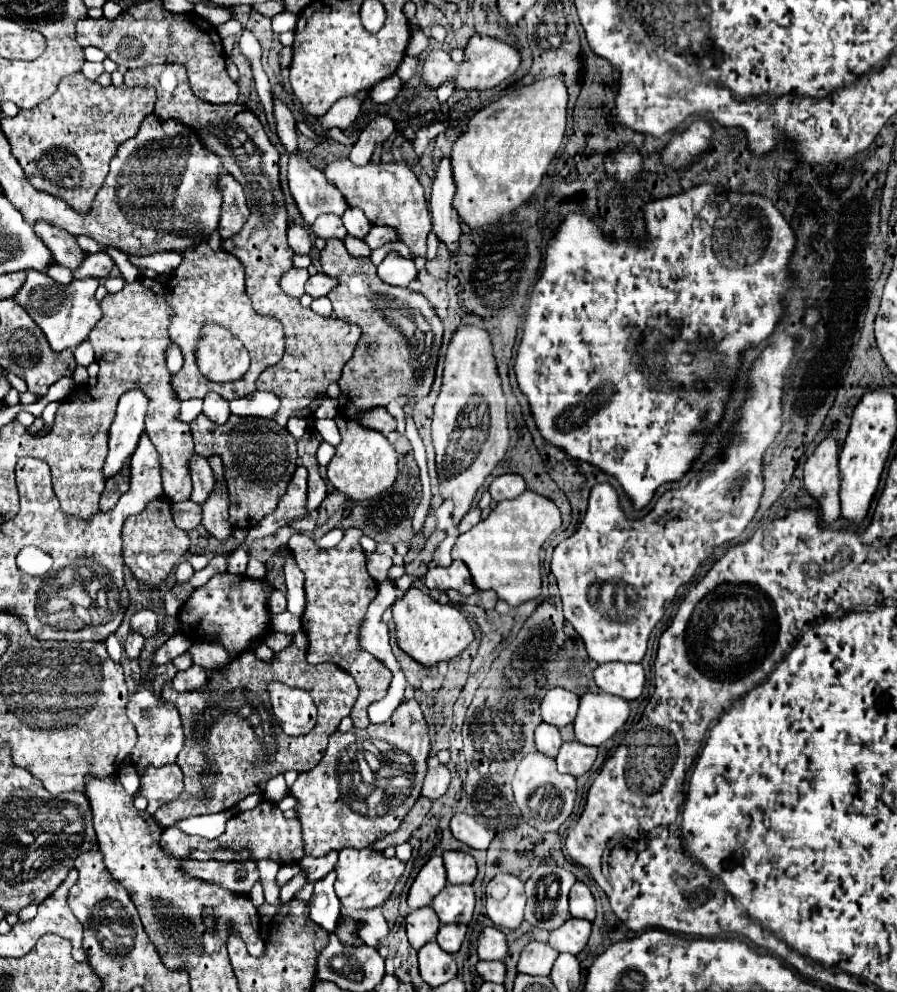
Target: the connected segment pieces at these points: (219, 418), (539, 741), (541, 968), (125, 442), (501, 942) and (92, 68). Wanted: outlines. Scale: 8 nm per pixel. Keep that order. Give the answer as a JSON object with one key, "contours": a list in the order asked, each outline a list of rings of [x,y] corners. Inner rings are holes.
{"contours":[[[[210,393],[204,397],[204,415],[208,419],[212,419],[214,423],[226,423],[230,417],[230,409],[228,409],[228,401],[222,399],[218,393]]],[[[540,723],[536,727],[536,749],[548,757],[556,757],[558,755],[558,749],[562,745],[562,737],[560,737],[560,731],[558,727],[554,725],[548,725],[548,723]]],[[[530,941],[518,961],[518,971],[526,975],[550,975],[550,969],[558,957],[558,951],[554,951],[548,943]]],[[[126,391],[118,403],[110,427],[110,451],[104,463],[104,477],[110,479],[126,469],[126,459],[134,453],[146,417],[148,399],[142,391]]],[[[486,927],[480,933],[478,939],[478,957],[492,961],[492,959],[504,959],[508,951],[506,935],[498,927]]],[[[84,63],[82,73],[88,81],[96,81],[104,73],[104,67],[102,67],[102,63]]]]}

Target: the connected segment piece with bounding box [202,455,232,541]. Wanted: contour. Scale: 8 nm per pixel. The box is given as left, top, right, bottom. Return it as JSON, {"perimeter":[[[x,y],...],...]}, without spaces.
{"perimeter":[[[210,455],[208,463],[214,471],[214,491],[208,495],[206,503],[202,503],[202,525],[214,535],[218,541],[224,541],[232,535],[232,527],[226,519],[226,507],[230,505],[230,495],[226,495],[224,479],[224,465],[220,455]]]}

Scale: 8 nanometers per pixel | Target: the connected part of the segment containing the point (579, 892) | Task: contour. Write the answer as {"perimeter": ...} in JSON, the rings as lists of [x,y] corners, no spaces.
{"perimeter":[[[576,881],[570,891],[570,913],[572,917],[588,921],[594,921],[596,917],[596,901],[582,881]]]}

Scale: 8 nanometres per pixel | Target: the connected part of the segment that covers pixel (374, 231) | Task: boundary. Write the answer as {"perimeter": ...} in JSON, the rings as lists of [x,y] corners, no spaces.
{"perimeter":[[[372,227],[370,233],[366,235],[366,243],[370,245],[370,249],[382,247],[386,243],[394,243],[398,241],[398,233],[394,231],[394,227]]]}

